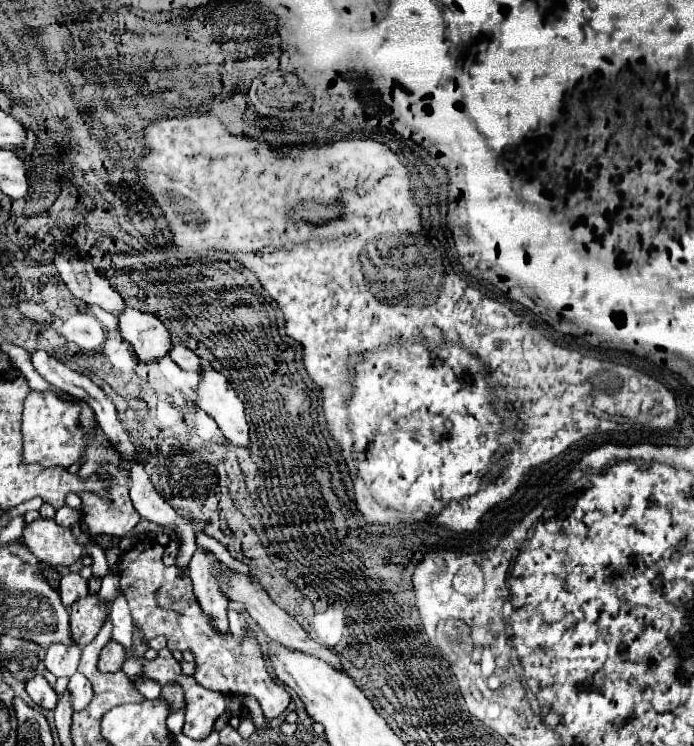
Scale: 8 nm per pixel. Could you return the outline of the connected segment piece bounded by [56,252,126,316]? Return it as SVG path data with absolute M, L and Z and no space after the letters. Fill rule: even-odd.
M58 254L56 256L56 268L62 280L66 282L68 290L78 298L84 300L86 304L100 306L102 310L118 316L120 310L126 308L126 302L122 296L104 280L98 276L98 272L90 266L84 264L76 254Z

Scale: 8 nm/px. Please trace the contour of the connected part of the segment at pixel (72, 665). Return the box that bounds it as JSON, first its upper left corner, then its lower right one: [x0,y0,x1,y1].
[46,643,80,676]

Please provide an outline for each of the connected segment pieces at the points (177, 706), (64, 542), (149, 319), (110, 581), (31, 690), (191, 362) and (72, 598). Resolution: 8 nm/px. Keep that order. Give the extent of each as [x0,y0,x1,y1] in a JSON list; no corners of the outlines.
[[160,684,186,714],[22,518,82,566],[120,308,172,364],[100,570,120,602],[26,676,58,710],[170,352,200,374],[60,572,88,606]]

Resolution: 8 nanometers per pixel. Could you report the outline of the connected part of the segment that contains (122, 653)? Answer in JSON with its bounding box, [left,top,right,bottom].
[98,640,126,672]

